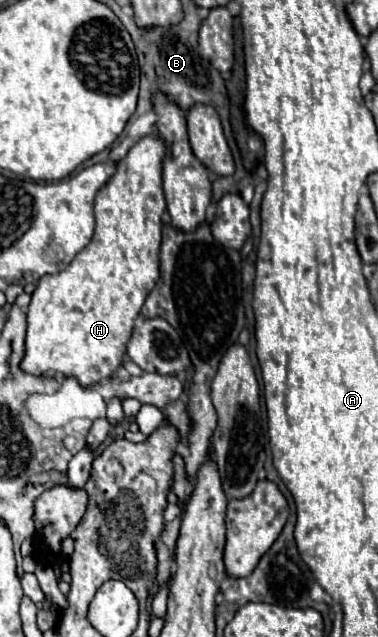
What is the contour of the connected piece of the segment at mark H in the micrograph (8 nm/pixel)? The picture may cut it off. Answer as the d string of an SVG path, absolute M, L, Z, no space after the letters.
M155 135L143 137L117 165L115 175L99 189L95 197L95 235L91 243L75 255L75 259L57 275L39 279L27 307L27 337L25 357L19 363L21 371L31 375L63 375L73 377L81 387L93 387L121 367L127 341L139 311L159 279L159 243L161 219L167 203L163 199L159 159L163 159L163 143Z

